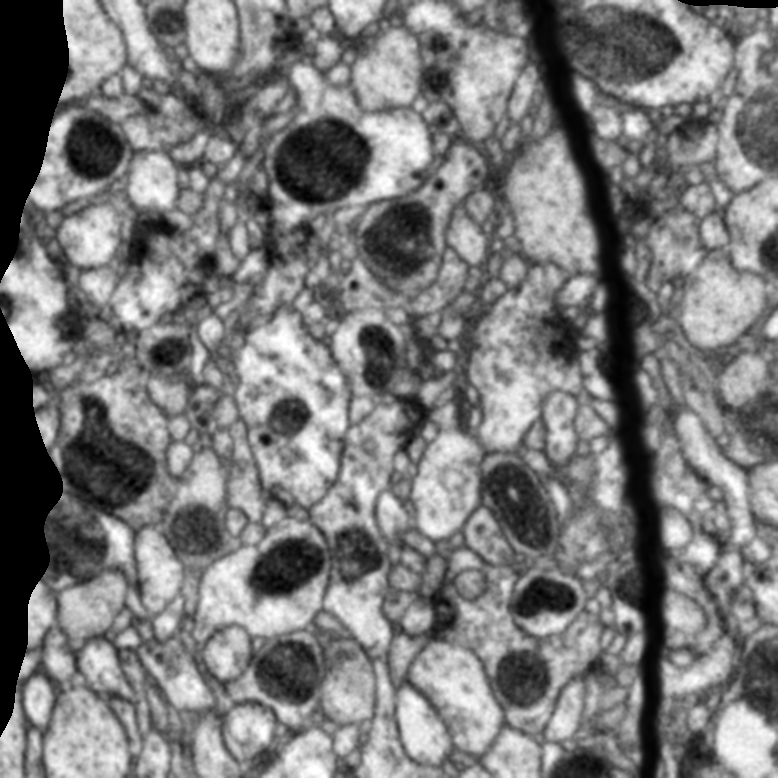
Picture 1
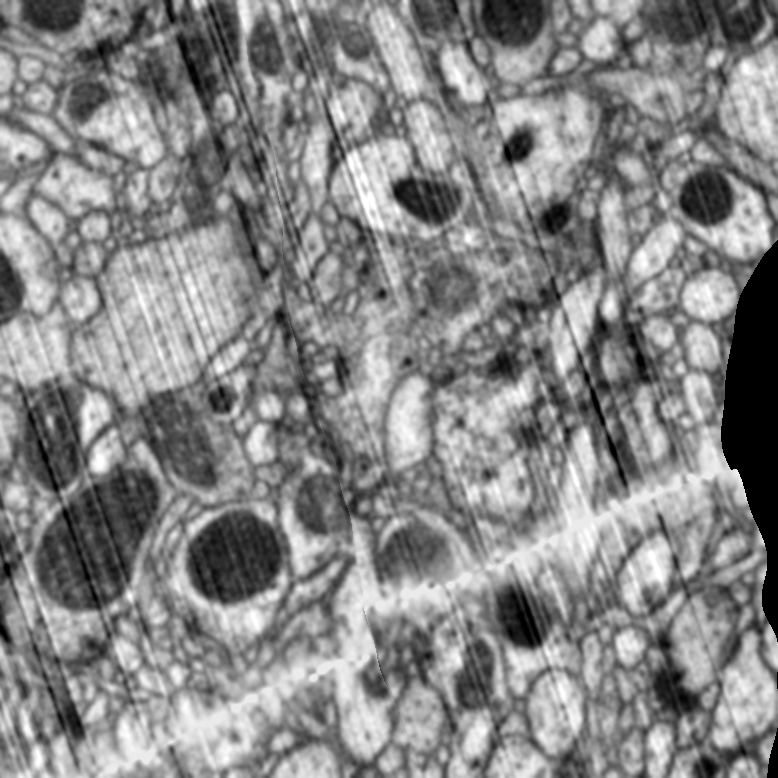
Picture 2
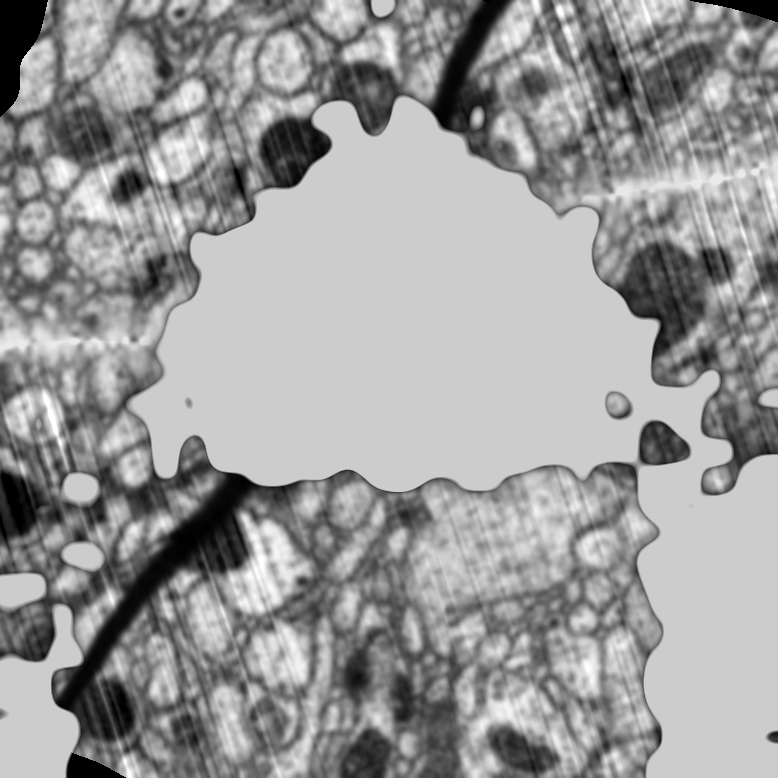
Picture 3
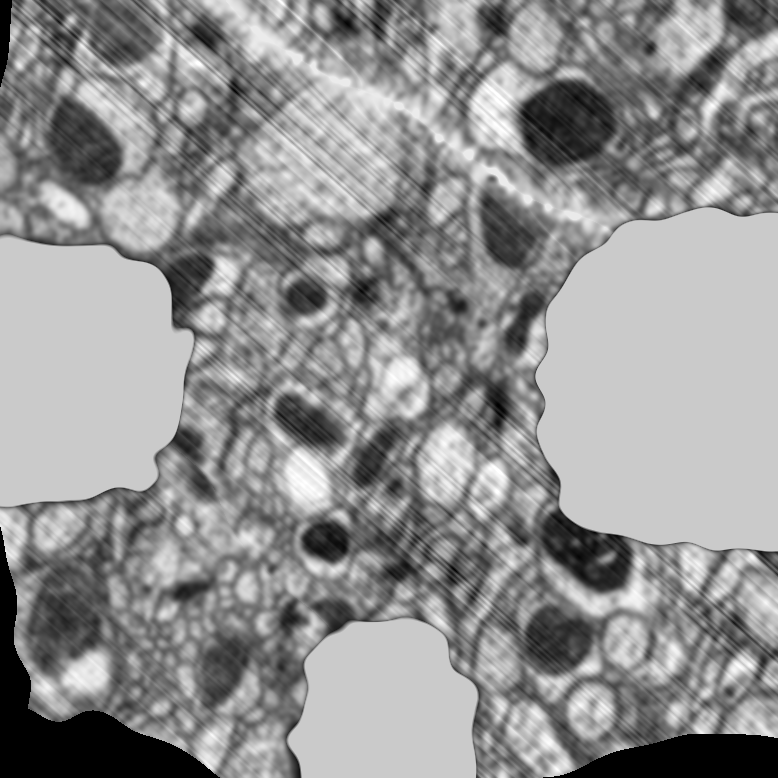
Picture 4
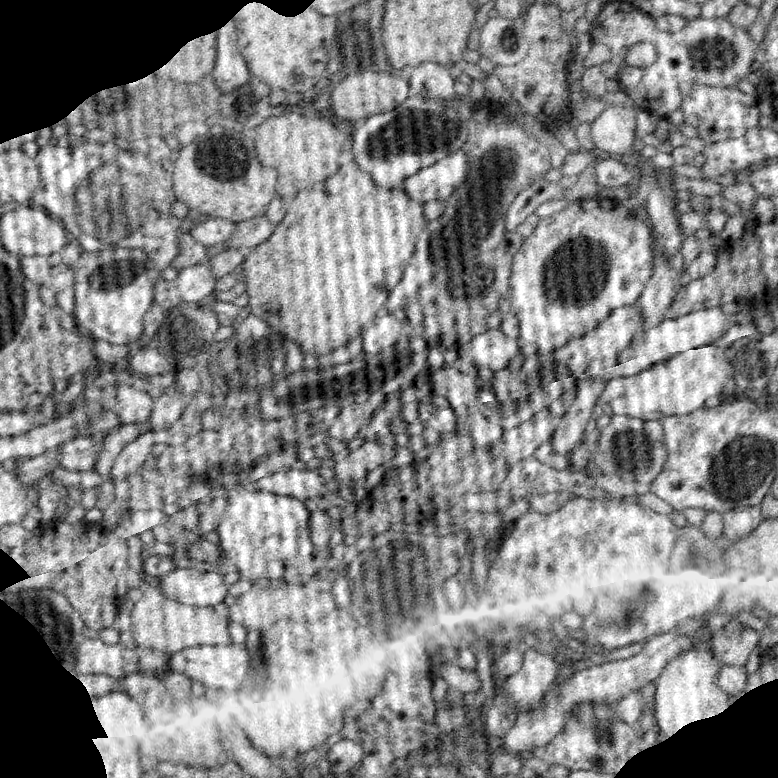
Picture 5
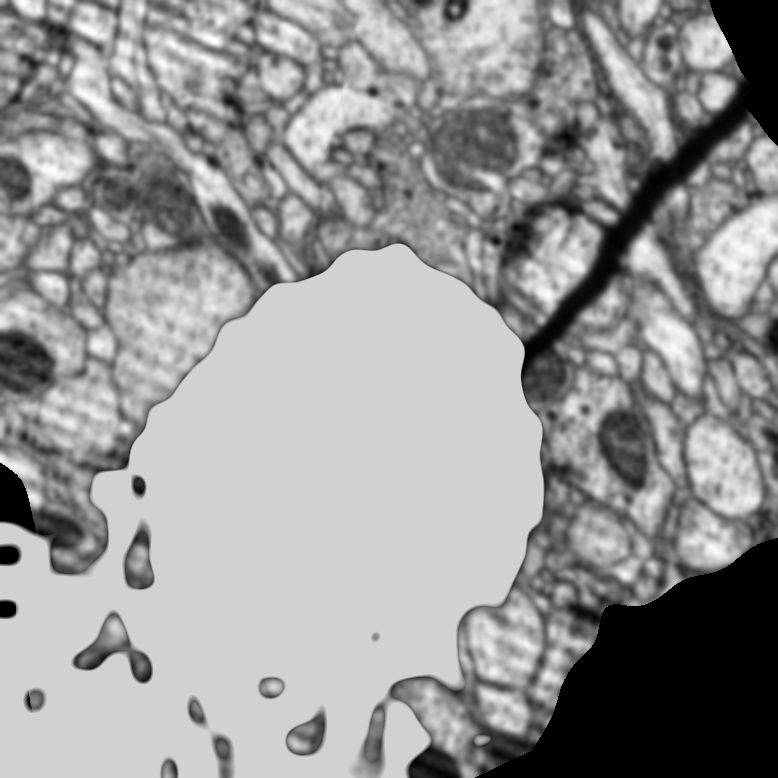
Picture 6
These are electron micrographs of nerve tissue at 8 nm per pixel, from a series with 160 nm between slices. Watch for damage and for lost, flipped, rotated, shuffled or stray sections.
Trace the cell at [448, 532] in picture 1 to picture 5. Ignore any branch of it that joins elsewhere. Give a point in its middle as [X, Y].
[678, 386]

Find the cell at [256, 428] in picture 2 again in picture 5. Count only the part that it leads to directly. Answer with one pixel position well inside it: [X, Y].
[493, 349]

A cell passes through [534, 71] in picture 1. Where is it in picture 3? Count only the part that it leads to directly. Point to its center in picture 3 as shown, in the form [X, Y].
[344, 615]

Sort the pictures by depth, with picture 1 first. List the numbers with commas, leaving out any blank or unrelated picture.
1, 4, 3, 2, 6, 5

